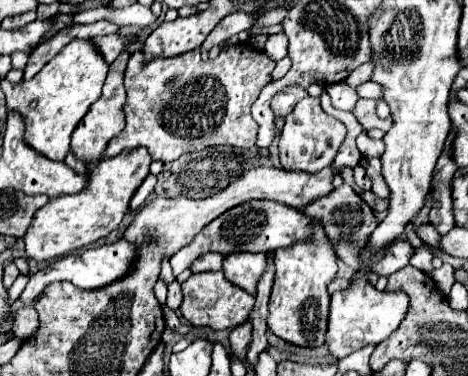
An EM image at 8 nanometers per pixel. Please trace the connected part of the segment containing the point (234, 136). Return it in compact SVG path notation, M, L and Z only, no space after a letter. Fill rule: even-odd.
M244 44L222 48L216 60L202 62L198 50L190 50L182 56L172 58L156 58L146 62L142 54L134 52L128 60L124 73L124 87L128 98L124 104L126 114L126 128L110 140L106 148L106 156L118 156L122 150L144 146L150 150L154 160L160 162L174 162L186 152L198 152L210 146L238 146L238 148L252 148L258 140L258 124L250 114L250 106L260 94L260 88L270 82L270 72L274 70L276 62L270 60L260 50L250 50ZM168 80L176 80L172 88L166 88Z

